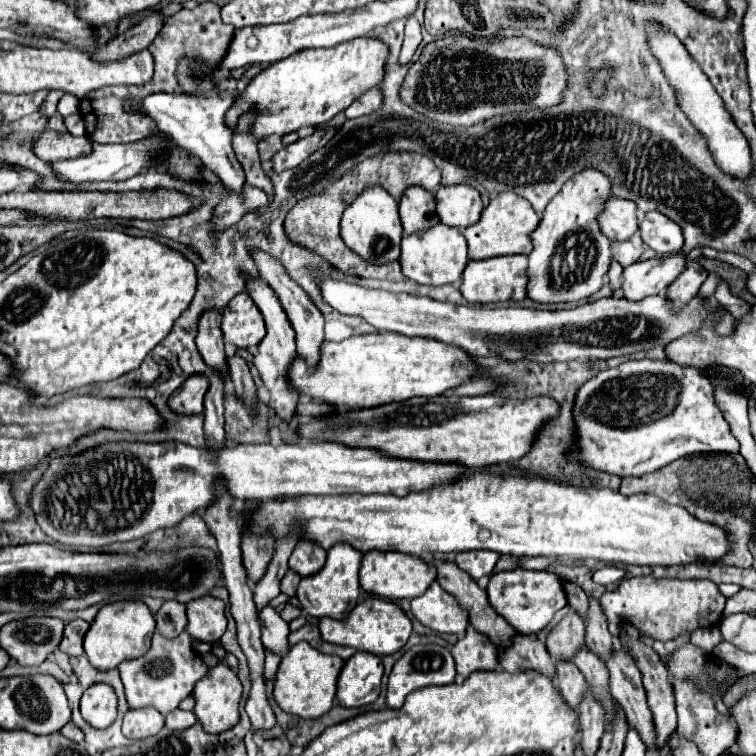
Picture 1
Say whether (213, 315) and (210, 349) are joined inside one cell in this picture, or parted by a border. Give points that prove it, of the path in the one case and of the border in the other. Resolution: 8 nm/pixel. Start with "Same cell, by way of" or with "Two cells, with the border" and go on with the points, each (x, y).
Same cell, by way of (204, 320)

